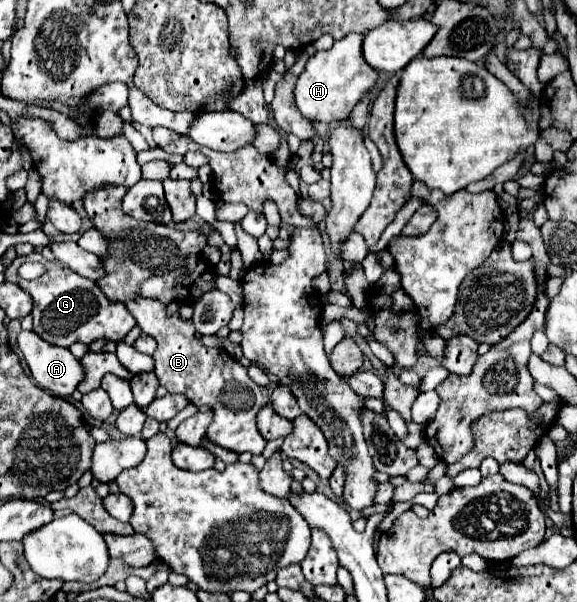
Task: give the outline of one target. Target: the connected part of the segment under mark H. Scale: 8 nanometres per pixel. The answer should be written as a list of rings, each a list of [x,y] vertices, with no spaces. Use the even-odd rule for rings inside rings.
[[[351,32],[343,40],[337,40],[331,50],[315,52],[309,58],[305,72],[299,76],[295,86],[297,108],[301,110],[303,116],[307,116],[313,122],[325,122],[325,124],[349,118],[355,104],[361,102],[361,98],[379,80],[379,72],[375,72],[375,68],[371,68],[365,62],[361,46],[363,46],[363,34]]]

